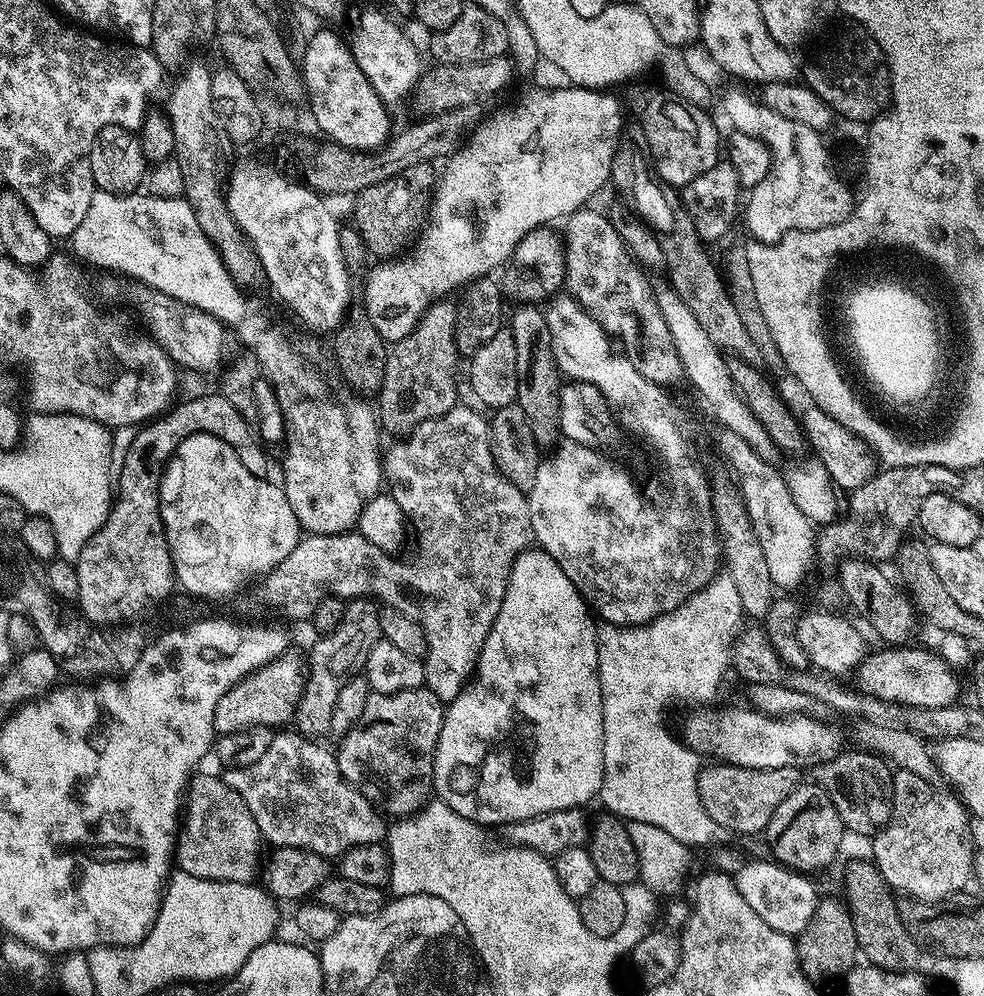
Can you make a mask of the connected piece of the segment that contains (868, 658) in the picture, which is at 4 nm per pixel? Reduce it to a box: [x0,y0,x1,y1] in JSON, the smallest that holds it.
[854,646,960,706]

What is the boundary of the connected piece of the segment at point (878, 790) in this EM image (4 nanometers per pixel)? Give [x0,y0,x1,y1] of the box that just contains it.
[814,750,892,837]

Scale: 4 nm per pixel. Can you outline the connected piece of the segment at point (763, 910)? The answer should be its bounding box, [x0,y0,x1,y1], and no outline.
[734,859,818,938]

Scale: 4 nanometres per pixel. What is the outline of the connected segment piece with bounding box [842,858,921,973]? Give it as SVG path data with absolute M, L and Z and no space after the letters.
M871 859L852 860L845 866L842 900L854 922L856 947L867 963L890 973L910 972L917 967L916 959L919 958L921 949L898 914L897 897L893 889L888 887Z

